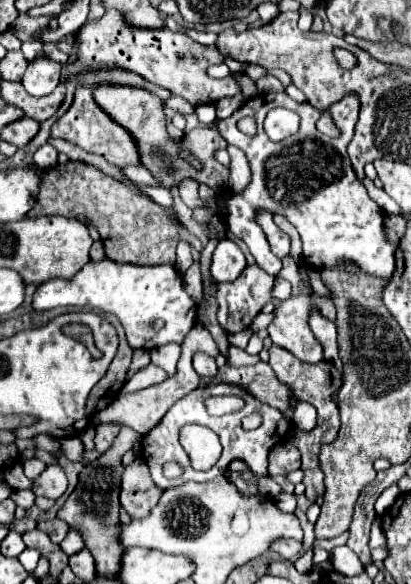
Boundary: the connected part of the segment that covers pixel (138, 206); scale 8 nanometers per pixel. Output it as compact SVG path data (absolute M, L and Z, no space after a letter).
M67 161L65 165L55 165L51 169L39 169L33 165L33 169L39 171L41 183L39 183L37 201L35 201L33 209L27 213L27 217L51 215L51 207L53 207L53 213L57 207L59 215L71 215L71 217L91 225L101 235L105 255L117 263L133 263L133 265L163 265L163 263L173 265L175 263L175 245L179 241L179 235L177 235L177 227L169 221L171 213L173 213L171 209L165 209L143 195L131 193L121 181L105 175L101 169L97 169L89 163L83 163L83 161Z

